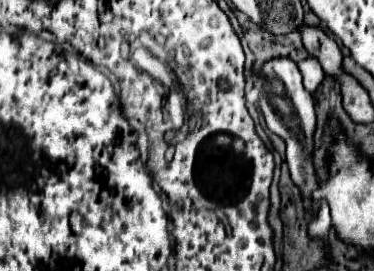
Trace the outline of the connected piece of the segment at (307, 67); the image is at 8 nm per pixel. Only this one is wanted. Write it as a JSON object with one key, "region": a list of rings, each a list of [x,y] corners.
{"region":[[[314,57],[304,59],[304,61],[298,63],[298,69],[300,69],[302,77],[304,77],[304,87],[310,93],[314,93],[318,89],[318,85],[322,83],[322,79],[324,79],[324,69],[320,67],[318,59],[314,59]]]}

